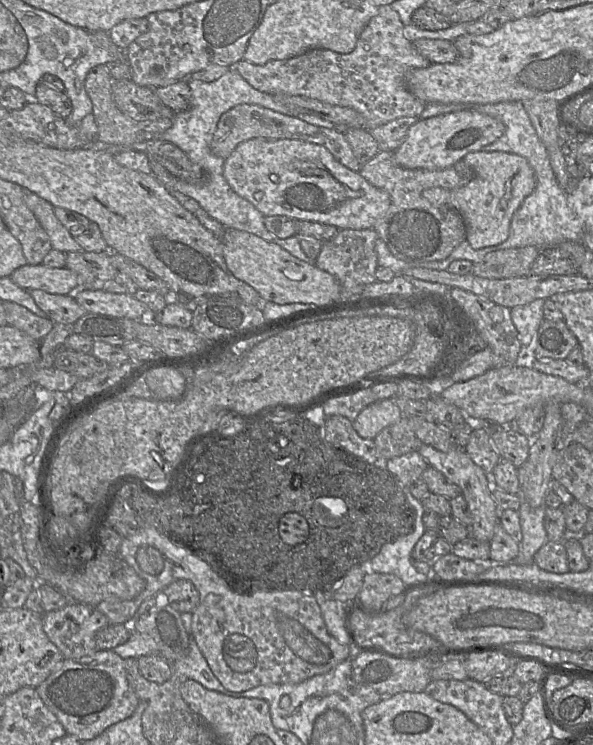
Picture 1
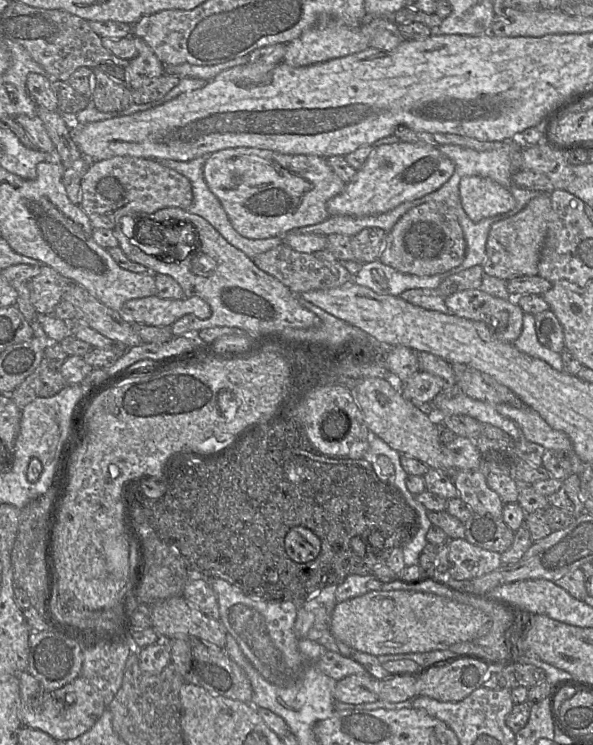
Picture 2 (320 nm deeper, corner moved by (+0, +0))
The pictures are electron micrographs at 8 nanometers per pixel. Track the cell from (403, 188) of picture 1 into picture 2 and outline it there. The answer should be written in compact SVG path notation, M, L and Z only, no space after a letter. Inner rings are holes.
M426 202L407 211L386 233L386 244L378 260L402 273L431 276L459 266L465 254L466 241L453 209L440 202Z

